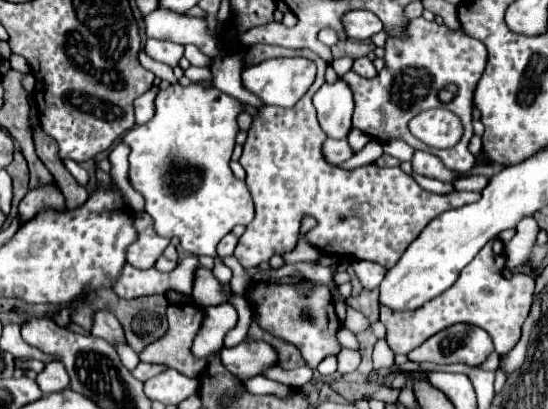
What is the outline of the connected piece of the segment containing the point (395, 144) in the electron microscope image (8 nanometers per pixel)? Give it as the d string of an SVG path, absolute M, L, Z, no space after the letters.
M390 139L390 141L384 143L384 153L392 155L392 157L396 157L400 161L410 161L414 149L406 141L402 141L402 139Z

